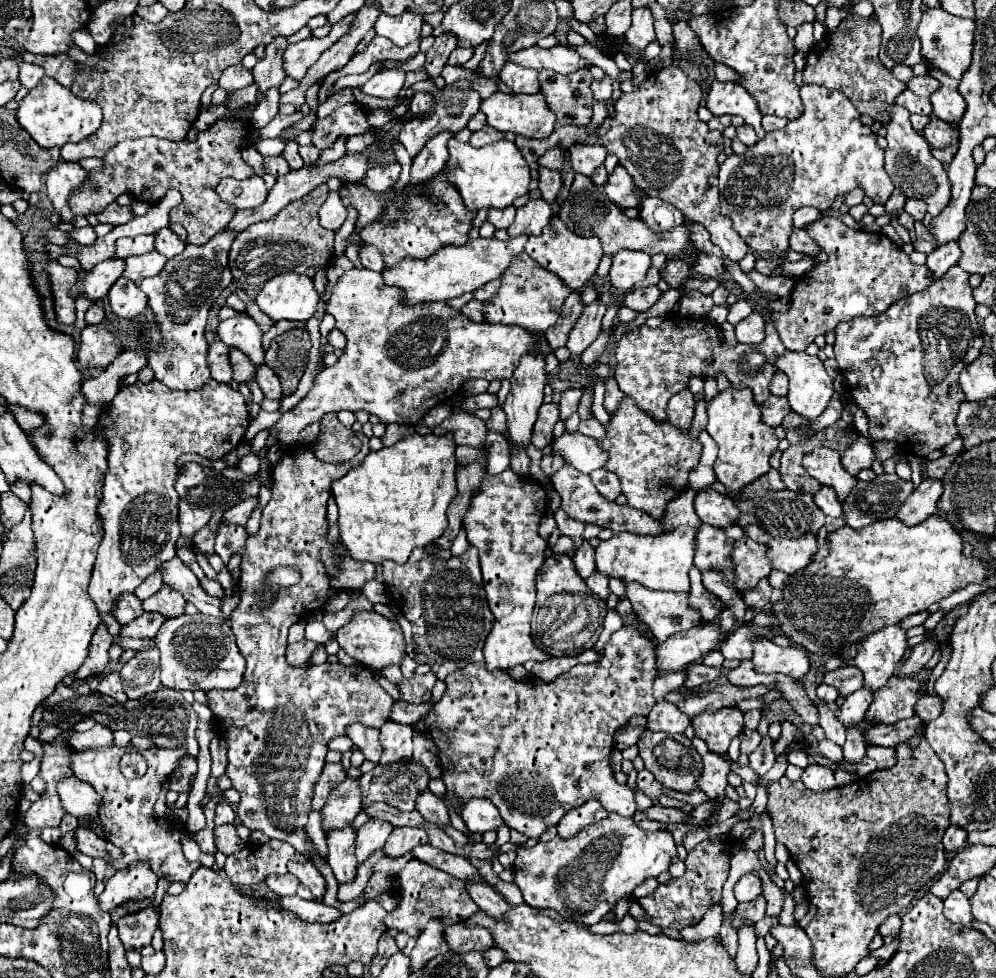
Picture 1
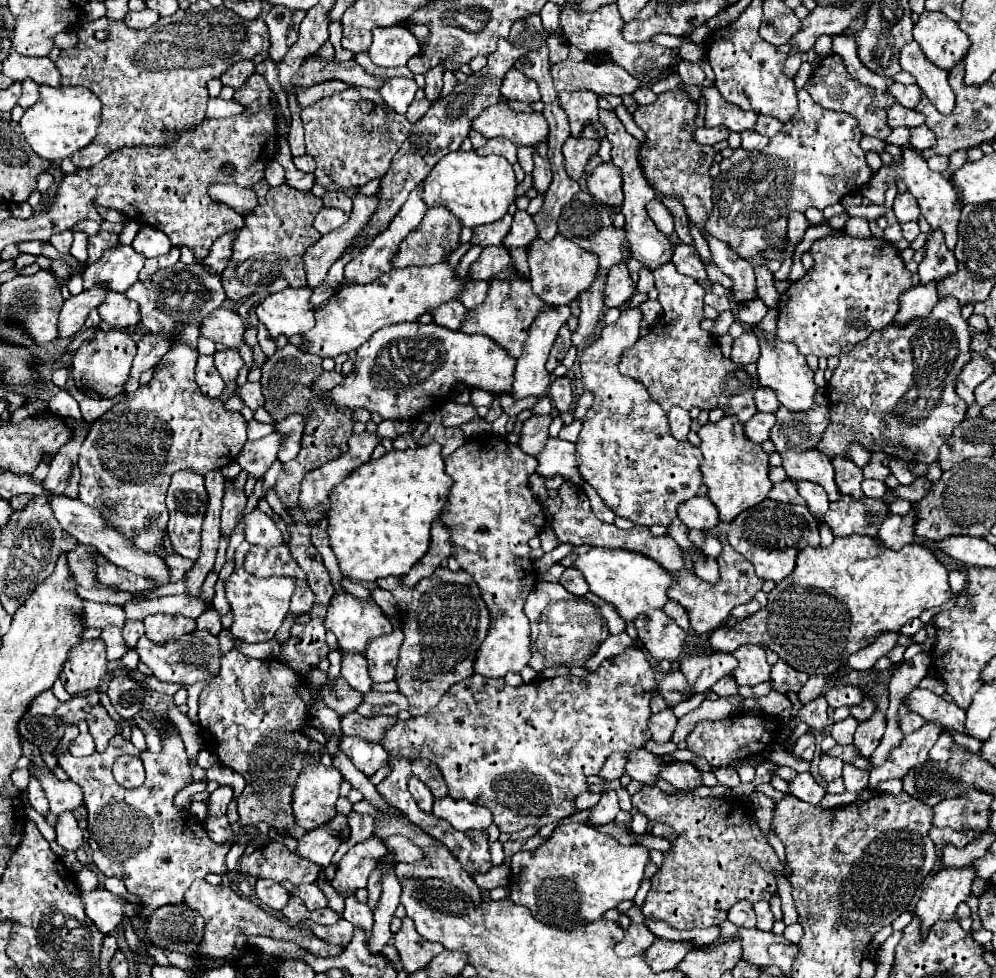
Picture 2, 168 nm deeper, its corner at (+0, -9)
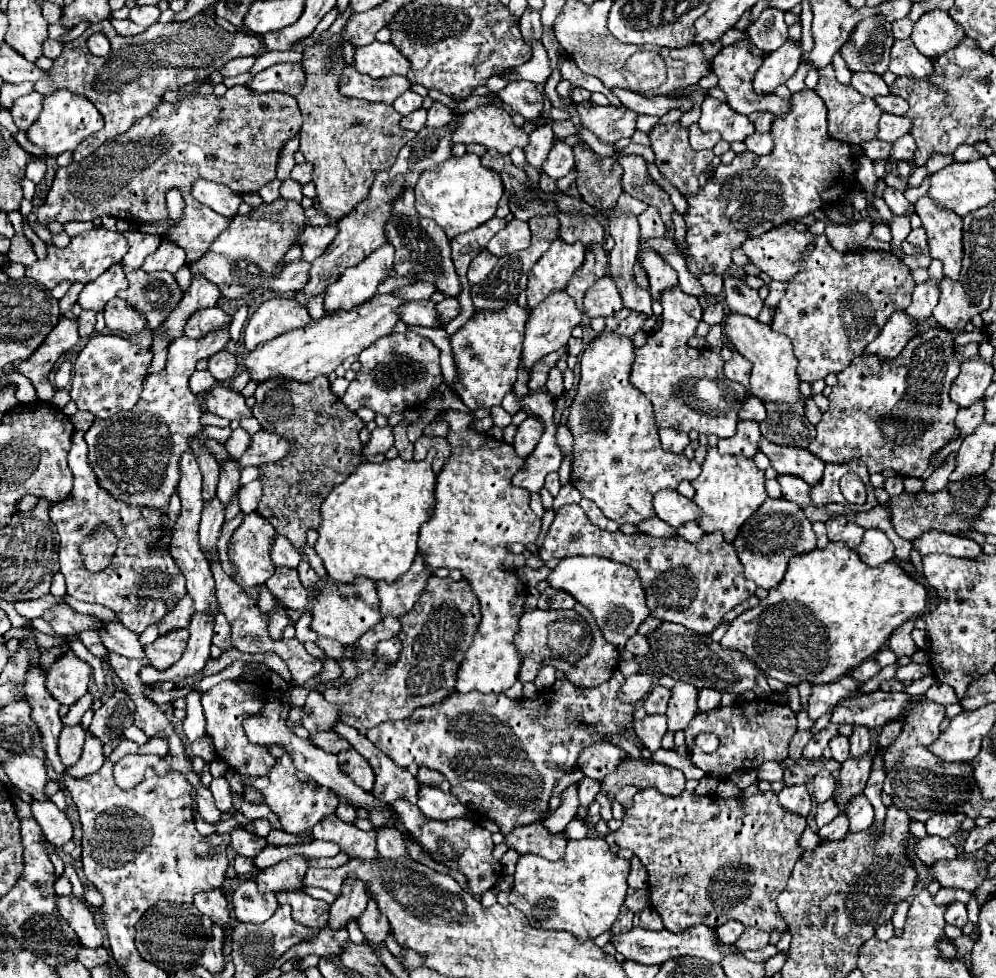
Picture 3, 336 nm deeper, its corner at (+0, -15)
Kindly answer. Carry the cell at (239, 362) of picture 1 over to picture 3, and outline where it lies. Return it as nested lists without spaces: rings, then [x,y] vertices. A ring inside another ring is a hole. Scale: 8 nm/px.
[[[222,349],[216,355],[208,357],[208,371],[216,377],[216,381],[226,383],[236,373],[236,357],[230,351]]]

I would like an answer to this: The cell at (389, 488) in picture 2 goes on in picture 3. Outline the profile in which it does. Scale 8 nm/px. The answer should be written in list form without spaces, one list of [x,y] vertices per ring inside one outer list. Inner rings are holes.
[[[432,455],[424,461],[404,461],[402,457],[382,463],[364,461],[320,505],[322,521],[314,549],[328,577],[338,583],[352,583],[356,577],[392,583],[402,577],[418,553],[418,529],[432,517],[434,487]]]

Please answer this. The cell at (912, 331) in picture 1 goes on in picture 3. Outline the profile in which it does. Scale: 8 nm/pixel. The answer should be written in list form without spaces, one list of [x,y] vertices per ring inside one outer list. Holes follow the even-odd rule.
[[[936,327],[918,333],[912,341],[908,341],[904,351],[888,363],[880,363],[880,359],[868,359],[868,355],[860,355],[860,359],[854,359],[838,375],[838,385],[832,387],[832,393],[828,397],[830,409],[816,425],[816,437],[808,445],[808,451],[826,463],[860,459],[862,463],[866,463],[870,473],[894,469],[902,477],[920,477],[928,469],[930,455],[934,455],[948,443],[948,439],[952,439],[952,419],[956,417],[956,411],[960,407],[952,403],[948,391],[958,371],[960,361],[954,357],[952,333]]]

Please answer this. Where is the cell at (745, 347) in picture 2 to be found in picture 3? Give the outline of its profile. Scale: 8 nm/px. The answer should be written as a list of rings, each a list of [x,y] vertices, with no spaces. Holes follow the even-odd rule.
[[[732,355],[730,361],[724,363],[724,375],[730,379],[730,381],[736,381],[740,385],[744,385],[746,393],[750,395],[750,383],[748,383],[748,371],[752,369],[752,365],[742,357],[742,355]]]

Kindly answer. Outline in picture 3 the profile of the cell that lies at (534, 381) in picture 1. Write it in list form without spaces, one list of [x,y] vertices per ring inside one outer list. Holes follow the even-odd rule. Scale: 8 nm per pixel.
[[[554,291],[552,295],[548,295],[548,299],[540,303],[540,307],[534,307],[530,311],[530,317],[526,323],[526,339],[524,339],[524,353],[522,353],[526,367],[530,369],[544,355],[564,347],[570,339],[572,329],[580,323],[582,323],[582,311],[576,309],[576,303],[572,303],[572,297],[566,291]]]

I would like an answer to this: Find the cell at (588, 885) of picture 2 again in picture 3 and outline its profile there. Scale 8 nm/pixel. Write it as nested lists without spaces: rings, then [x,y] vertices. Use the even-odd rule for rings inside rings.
[[[604,839],[568,841],[566,855],[560,861],[524,855],[518,859],[510,903],[520,909],[532,927],[570,931],[576,939],[586,941],[610,931],[616,921],[628,889],[626,877],[630,861],[616,857]]]

